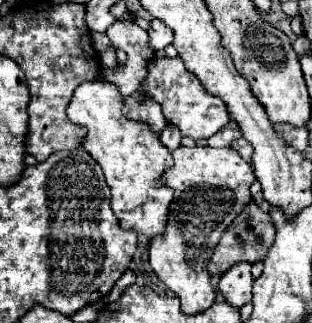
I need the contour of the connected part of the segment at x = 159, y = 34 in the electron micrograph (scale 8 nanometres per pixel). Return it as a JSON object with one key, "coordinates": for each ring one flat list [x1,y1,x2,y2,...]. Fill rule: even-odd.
{"coordinates":[[152,19,150,27,148,27,148,45,152,51,162,51,166,45,172,43,172,31,168,31,168,27,164,27,164,23,160,23,160,19]]}

